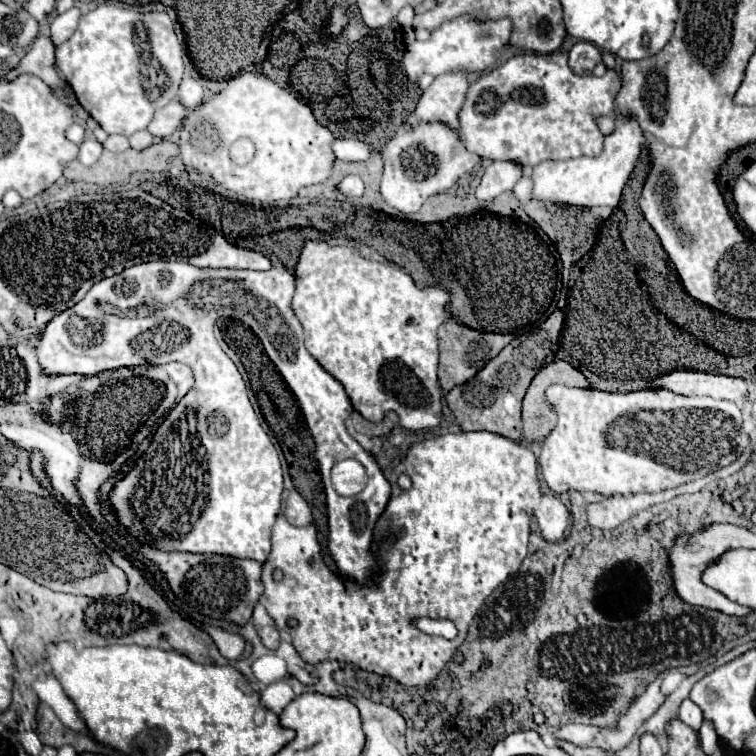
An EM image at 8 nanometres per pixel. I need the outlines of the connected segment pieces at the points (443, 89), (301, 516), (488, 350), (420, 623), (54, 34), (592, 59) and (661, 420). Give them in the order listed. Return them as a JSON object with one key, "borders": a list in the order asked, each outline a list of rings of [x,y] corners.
{"borders":[[[[461,70],[453,74],[439,74],[433,84],[423,92],[413,116],[403,126],[417,122],[417,120],[443,120],[455,130],[459,130],[457,112],[463,106],[465,92],[467,92],[467,76]]],[[[297,490],[289,492],[289,498],[285,502],[285,512],[283,514],[293,526],[307,526],[313,520],[309,504],[305,502],[305,498]]],[[[447,318],[439,328],[439,382],[443,384],[443,390],[451,390],[457,384],[463,384],[465,380],[473,378],[477,370],[481,370],[491,358],[495,358],[509,342],[513,340],[513,334],[493,334],[493,332],[479,332],[469,330],[469,326],[461,326],[455,318]]],[[[420,618],[414,621],[415,626],[427,634],[437,634],[437,636],[452,640],[457,636],[457,628],[453,622],[446,619]]],[[[71,8],[71,10],[55,16],[55,20],[51,22],[51,42],[53,42],[53,46],[61,46],[61,42],[65,42],[73,34],[73,30],[77,28],[79,16],[81,16],[81,12],[77,8]]],[[[577,42],[569,52],[569,68],[575,74],[593,74],[593,68],[601,62],[601,50],[591,42]]],[[[549,386],[547,402],[557,412],[559,420],[555,430],[543,444],[539,458],[543,478],[547,486],[561,494],[569,490],[591,490],[603,496],[611,494],[639,494],[639,492],[659,492],[665,488],[675,488],[689,480],[703,478],[741,456],[749,444],[747,434],[741,430],[743,418],[739,408],[729,400],[713,398],[687,398],[673,394],[671,390],[641,390],[629,394],[611,394],[601,390],[583,390],[567,386]]]]}

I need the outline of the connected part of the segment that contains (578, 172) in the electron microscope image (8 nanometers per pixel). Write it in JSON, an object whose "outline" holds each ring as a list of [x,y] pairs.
{"outline":[[[625,118],[609,136],[599,156],[581,156],[571,160],[545,160],[533,168],[533,196],[543,202],[573,206],[609,206],[615,208],[621,190],[627,184],[643,146],[643,130],[635,118]]]}

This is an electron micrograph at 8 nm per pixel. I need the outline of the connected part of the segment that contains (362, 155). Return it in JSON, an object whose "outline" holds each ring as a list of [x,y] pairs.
{"outline":[[[335,140],[333,142],[333,152],[339,160],[345,160],[345,162],[367,160],[369,156],[375,154],[367,144],[359,142],[359,140]]]}

